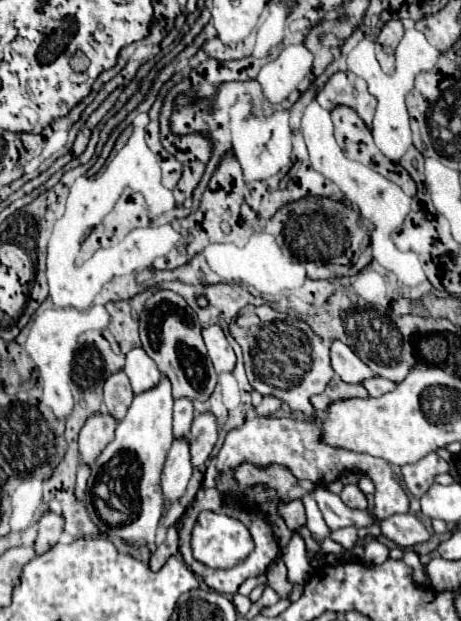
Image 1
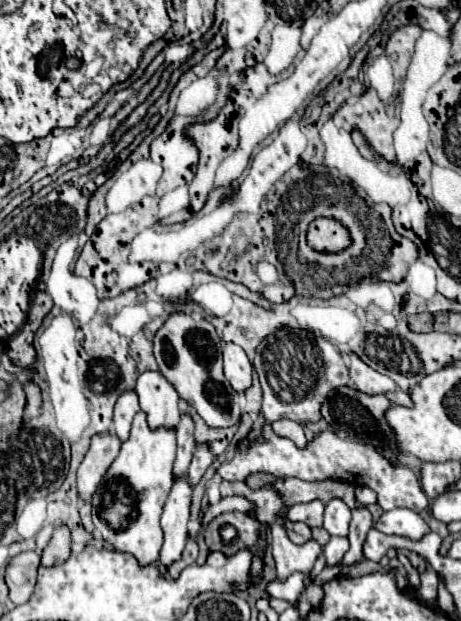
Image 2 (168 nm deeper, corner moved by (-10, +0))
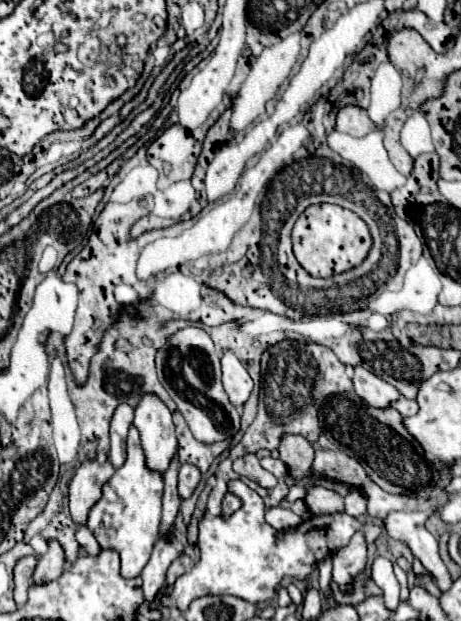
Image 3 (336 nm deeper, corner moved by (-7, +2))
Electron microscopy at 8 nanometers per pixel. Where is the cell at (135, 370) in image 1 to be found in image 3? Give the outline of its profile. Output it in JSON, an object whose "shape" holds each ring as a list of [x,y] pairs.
{"shape":[[[143,395],[139,407],[135,409],[133,425],[141,435],[147,467],[163,475],[177,453],[177,437],[171,411],[157,395]]]}

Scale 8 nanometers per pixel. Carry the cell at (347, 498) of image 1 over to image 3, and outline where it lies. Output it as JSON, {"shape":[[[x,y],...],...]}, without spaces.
{"shape":[[[355,533],[347,547],[339,549],[333,555],[333,581],[343,593],[353,591],[353,581],[363,573],[367,565],[367,543],[363,533]]]}

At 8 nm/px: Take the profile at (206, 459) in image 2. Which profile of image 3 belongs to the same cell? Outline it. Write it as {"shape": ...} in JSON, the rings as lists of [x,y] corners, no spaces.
{"shape":[[[189,463],[181,465],[179,467],[179,485],[177,485],[179,487],[179,499],[189,499],[195,491],[199,479],[201,479],[201,473],[195,465],[189,465]]]}

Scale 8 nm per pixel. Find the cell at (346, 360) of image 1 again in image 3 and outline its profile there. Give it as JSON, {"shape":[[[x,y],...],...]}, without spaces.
{"shape":[[[355,367],[353,385],[355,385],[355,393],[367,405],[377,407],[377,409],[385,409],[401,397],[401,393],[393,385],[389,385],[387,381],[379,379],[377,375],[373,375],[371,371],[367,371],[363,367]]]}

